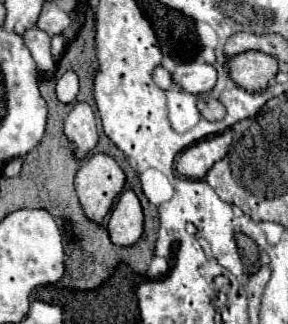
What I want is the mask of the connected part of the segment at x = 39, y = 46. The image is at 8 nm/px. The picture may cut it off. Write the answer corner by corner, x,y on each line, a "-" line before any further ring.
36,27
26,29
26,33
22,33
22,37
24,37
24,43
28,45
28,49
30,49
30,53
32,53
38,69
42,73
54,71
56,61
54,61
52,53
50,53
50,37
44,31
36,29

